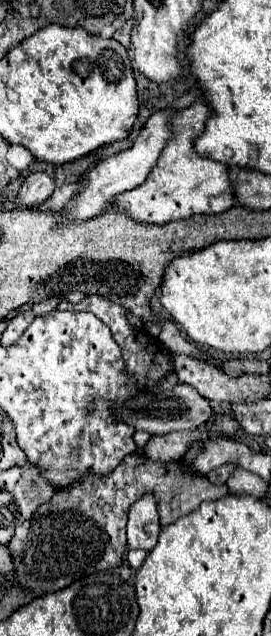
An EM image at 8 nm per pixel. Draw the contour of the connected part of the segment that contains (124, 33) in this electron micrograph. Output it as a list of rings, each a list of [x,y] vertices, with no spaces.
[[[130,18],[130,20],[126,20],[124,22],[124,26],[120,28],[120,30],[116,30],[116,34],[114,34],[114,38],[122,44],[122,46],[130,46],[130,30],[132,30],[132,24],[134,24],[134,18]]]

